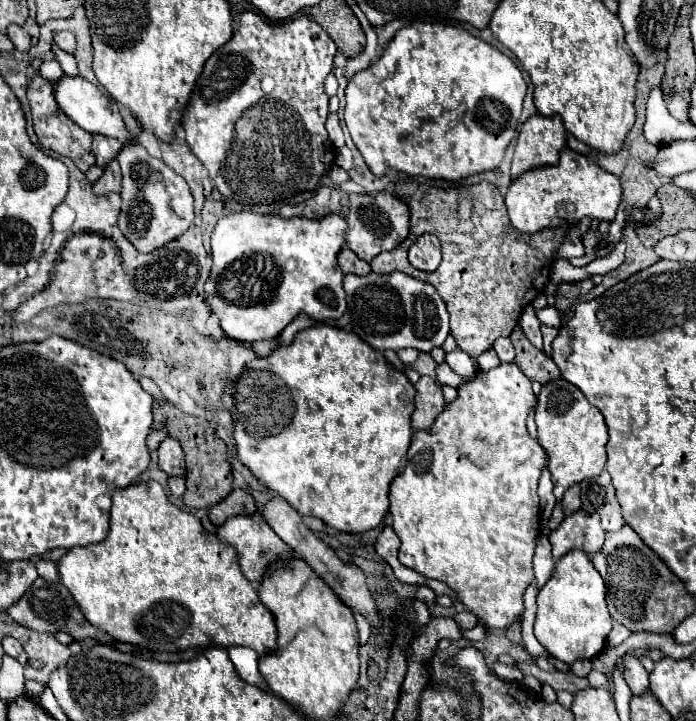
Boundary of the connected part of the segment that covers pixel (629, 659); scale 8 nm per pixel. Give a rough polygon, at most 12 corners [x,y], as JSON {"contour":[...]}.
{"contour":[[624,656],[623,676],[633,690],[649,688],[647,672],[633,656]]}

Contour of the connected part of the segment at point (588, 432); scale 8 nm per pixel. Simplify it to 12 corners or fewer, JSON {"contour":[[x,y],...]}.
{"contour":[[571,382],[535,410],[553,494],[605,468],[605,418]]}

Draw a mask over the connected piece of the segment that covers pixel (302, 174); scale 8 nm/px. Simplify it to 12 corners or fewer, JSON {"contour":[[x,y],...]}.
{"contour":[[241,14],[183,124],[223,196],[317,190],[335,160],[311,18]]}

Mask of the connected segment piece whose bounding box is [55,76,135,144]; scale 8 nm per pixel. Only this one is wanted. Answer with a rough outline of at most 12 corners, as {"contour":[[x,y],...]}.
{"contour":[[85,78],[55,84],[59,108],[89,134],[135,142],[119,106]]}

